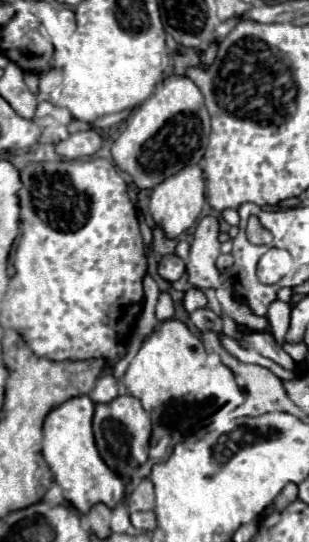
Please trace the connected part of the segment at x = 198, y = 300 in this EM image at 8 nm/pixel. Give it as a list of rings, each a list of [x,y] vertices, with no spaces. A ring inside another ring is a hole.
[[[191,287],[191,289],[187,289],[187,291],[185,291],[183,307],[185,307],[185,311],[187,311],[187,313],[193,313],[195,309],[201,309],[201,307],[205,307],[205,305],[207,305],[207,299],[205,299],[205,295],[203,295],[203,291],[201,291],[201,289]]]

